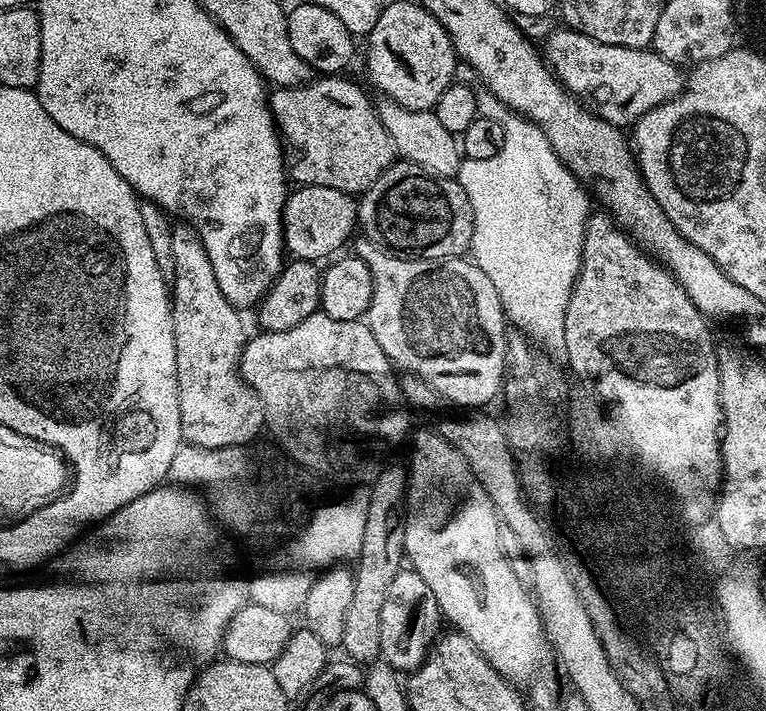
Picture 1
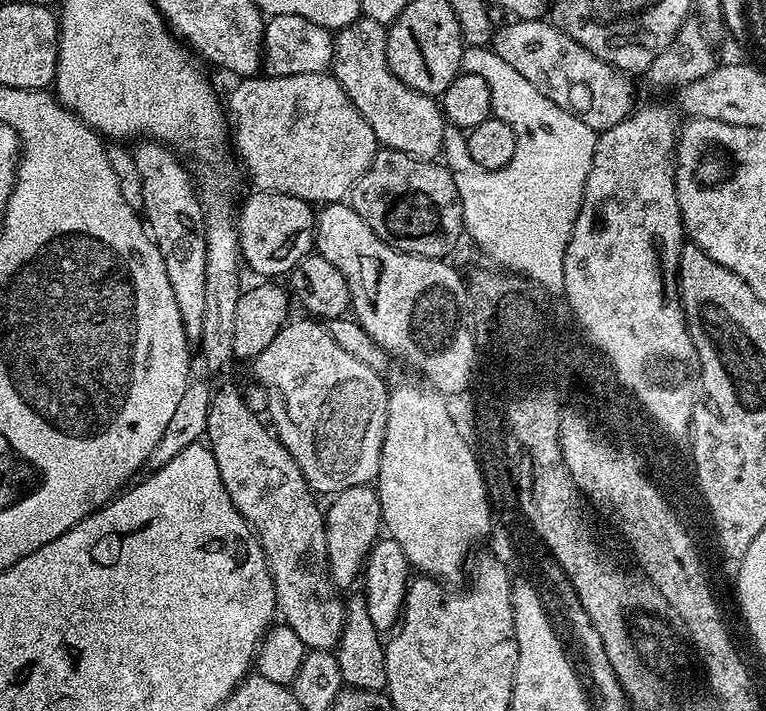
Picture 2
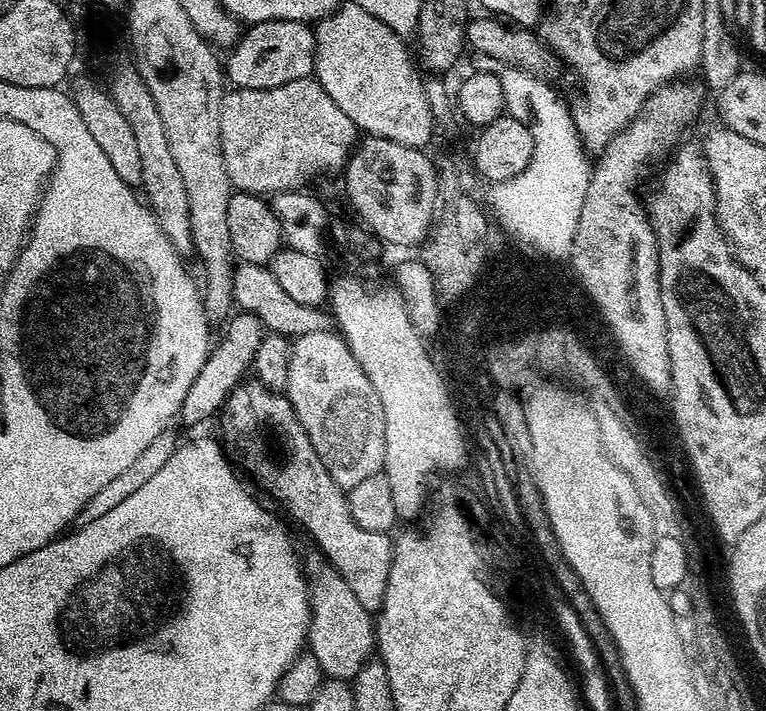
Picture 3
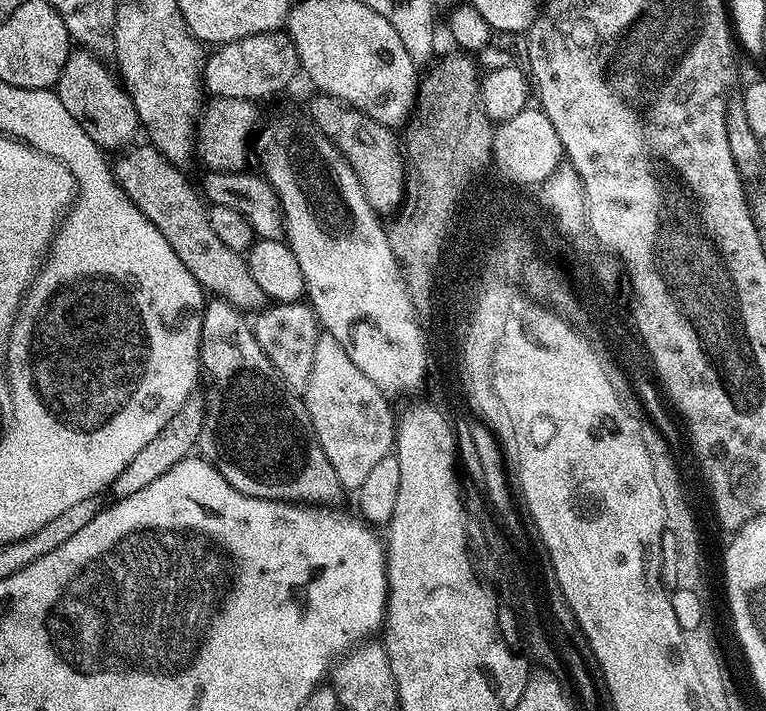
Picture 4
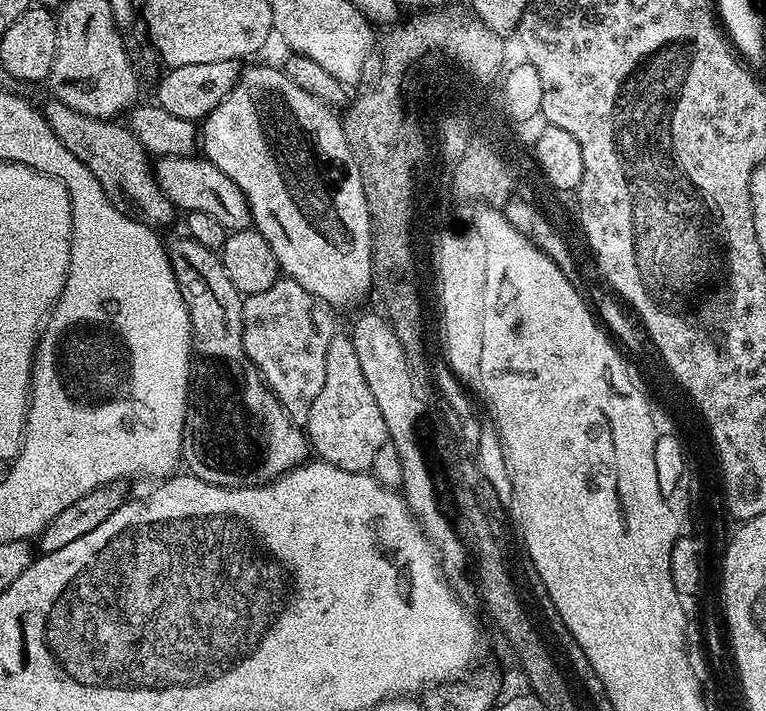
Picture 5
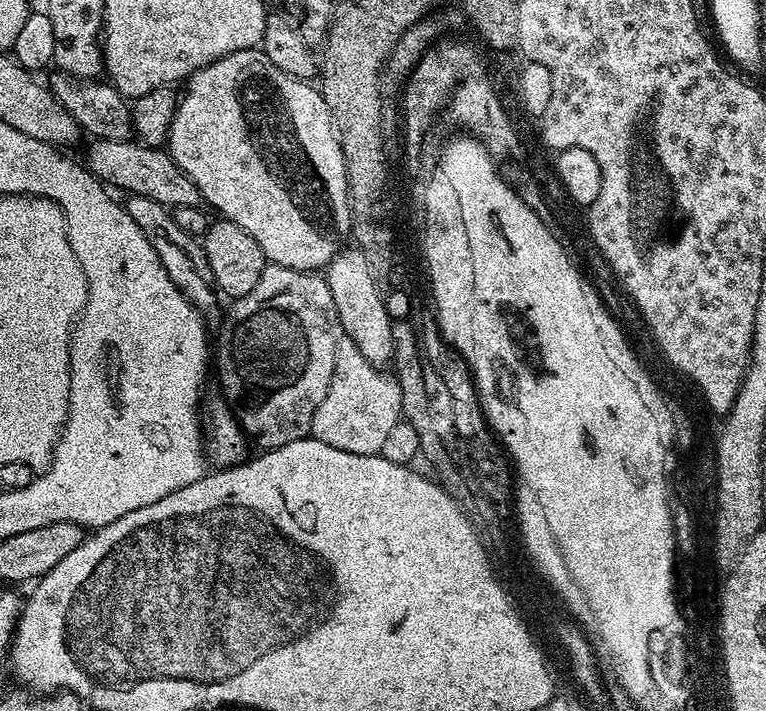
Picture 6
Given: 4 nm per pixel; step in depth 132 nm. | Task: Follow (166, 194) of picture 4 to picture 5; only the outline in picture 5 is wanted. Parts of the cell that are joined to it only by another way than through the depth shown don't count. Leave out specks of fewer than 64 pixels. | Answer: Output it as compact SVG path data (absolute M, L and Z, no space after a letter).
M55 98L49 101L48 105L43 105L42 111L50 130L54 130L62 146L66 146L66 150L70 150L70 154L74 154L74 158L82 162L82 166L86 166L86 170L90 170L94 178L98 178L102 190L112 199L113 204L120 206L125 200L135 219L142 220L149 226L168 224L178 216L178 209L158 186L150 163L150 153L142 146L142 142L138 142L138 138L134 138L127 126L116 120L99 120L78 114L78 110L70 110L70 106Z

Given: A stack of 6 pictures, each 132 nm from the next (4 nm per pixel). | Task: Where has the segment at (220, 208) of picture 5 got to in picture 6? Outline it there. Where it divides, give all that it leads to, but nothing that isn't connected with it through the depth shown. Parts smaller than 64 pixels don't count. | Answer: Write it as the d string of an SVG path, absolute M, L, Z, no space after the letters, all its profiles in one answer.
M93 139L91 143L86 167L105 185L113 189L121 188L124 194L154 198L154 202L169 210L178 206L197 206L201 203L202 197L198 186L190 182L188 175L172 161L172 157L164 148L145 148L143 144L133 142L131 139Z

